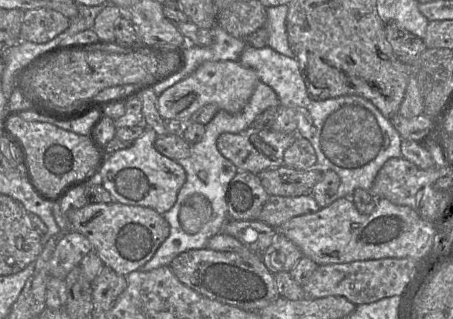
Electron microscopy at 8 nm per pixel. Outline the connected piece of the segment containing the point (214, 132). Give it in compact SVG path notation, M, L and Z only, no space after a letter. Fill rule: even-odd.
M260 81L240 113L230 114L219 110L205 125L205 134L201 141L192 145L190 156L176 161L185 170L186 181L179 190L174 206L163 215L170 226L169 236L153 258L139 271L148 272L169 266L172 260L183 252L207 248L209 239L223 231L226 221L229 220L226 192L238 169L219 152L217 139L223 133L239 134L247 130L259 114L272 106L280 106L279 99L270 86Z

